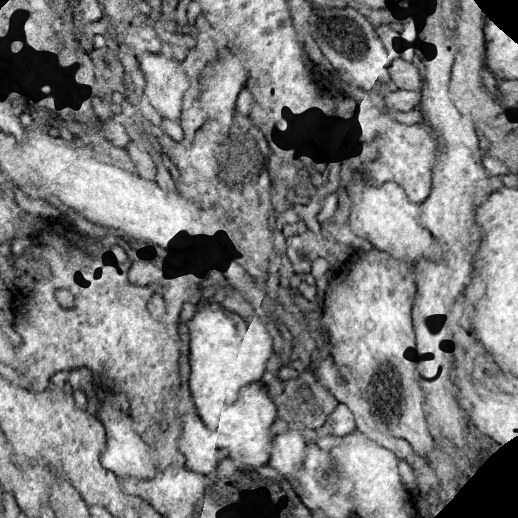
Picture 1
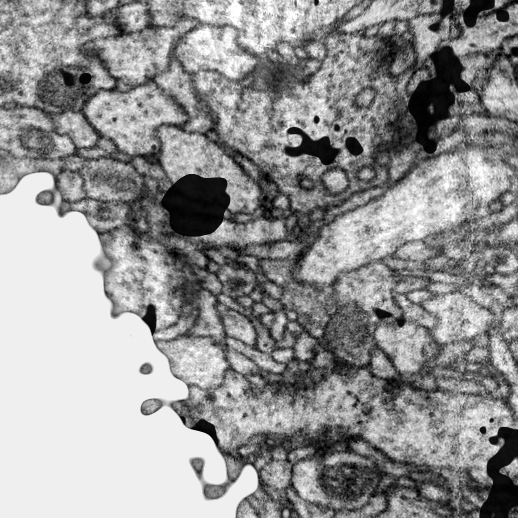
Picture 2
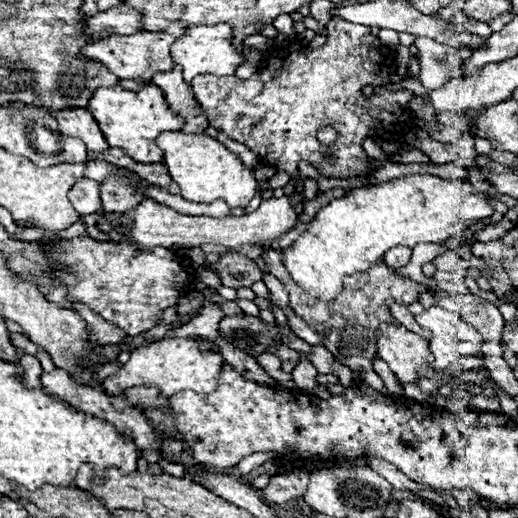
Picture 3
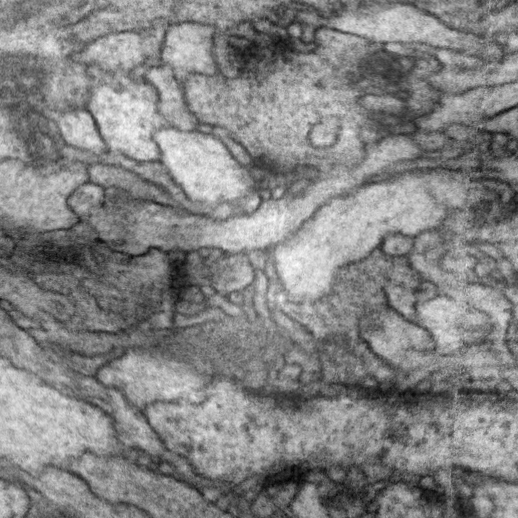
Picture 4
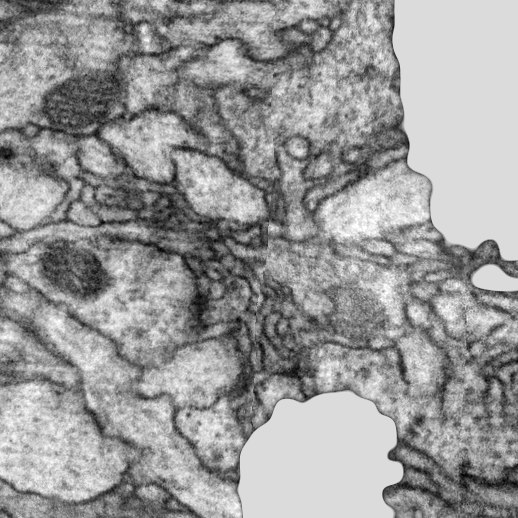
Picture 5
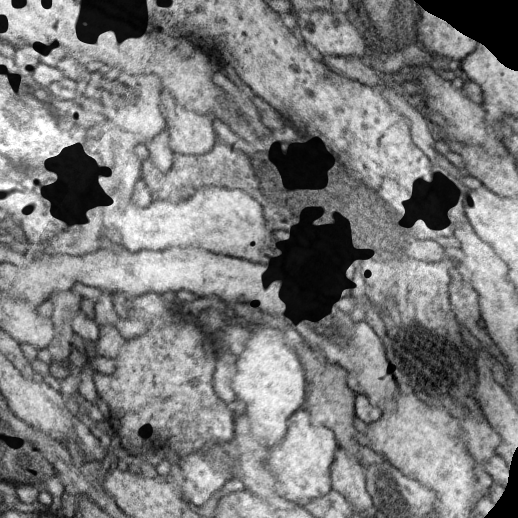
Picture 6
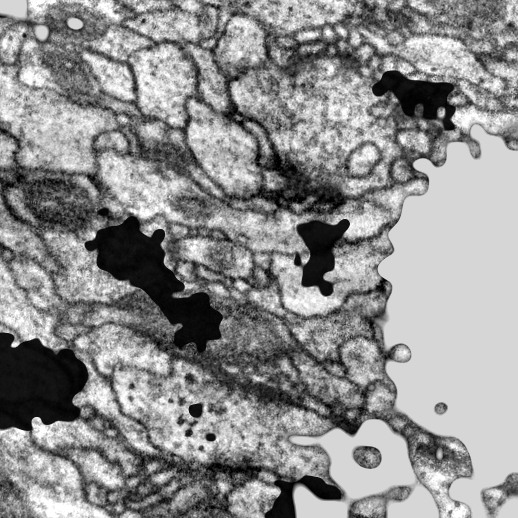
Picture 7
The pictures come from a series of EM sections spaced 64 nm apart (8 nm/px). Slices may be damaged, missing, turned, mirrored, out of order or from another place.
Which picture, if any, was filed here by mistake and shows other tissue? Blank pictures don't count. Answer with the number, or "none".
none

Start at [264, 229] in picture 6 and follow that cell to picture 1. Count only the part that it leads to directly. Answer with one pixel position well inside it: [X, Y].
[134, 203]

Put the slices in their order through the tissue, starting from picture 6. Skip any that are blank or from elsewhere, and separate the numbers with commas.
6, 7, 4, 3, 2, 1, 5

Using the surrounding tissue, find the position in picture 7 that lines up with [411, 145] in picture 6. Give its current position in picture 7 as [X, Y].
[144, 419]

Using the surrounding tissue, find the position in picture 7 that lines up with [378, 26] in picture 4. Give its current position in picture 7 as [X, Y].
[431, 58]

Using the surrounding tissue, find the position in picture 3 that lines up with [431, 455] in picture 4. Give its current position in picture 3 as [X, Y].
[446, 475]

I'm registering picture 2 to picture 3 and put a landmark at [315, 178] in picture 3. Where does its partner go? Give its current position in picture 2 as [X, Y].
[322, 198]

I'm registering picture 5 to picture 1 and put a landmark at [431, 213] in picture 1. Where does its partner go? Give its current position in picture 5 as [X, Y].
[160, 410]

